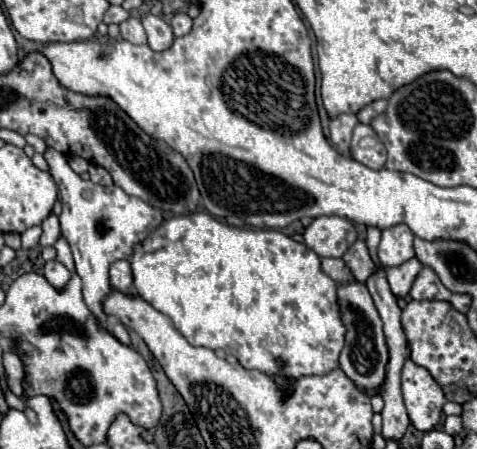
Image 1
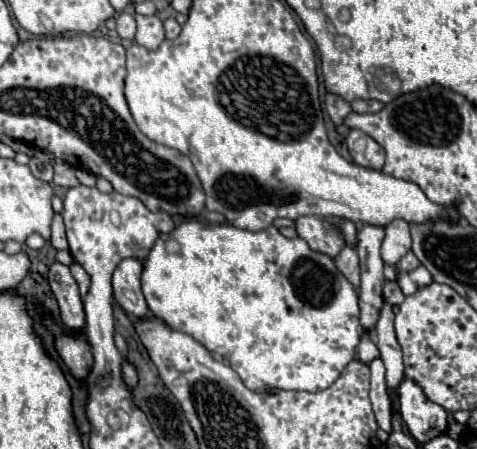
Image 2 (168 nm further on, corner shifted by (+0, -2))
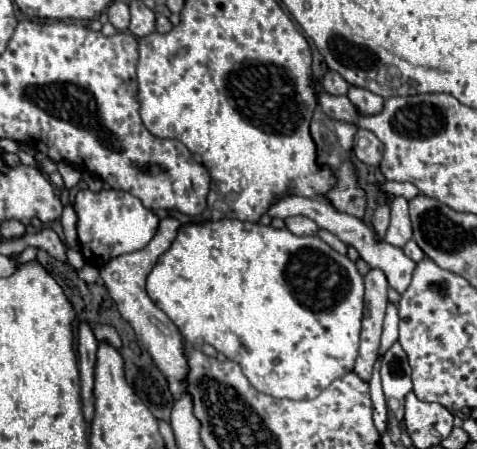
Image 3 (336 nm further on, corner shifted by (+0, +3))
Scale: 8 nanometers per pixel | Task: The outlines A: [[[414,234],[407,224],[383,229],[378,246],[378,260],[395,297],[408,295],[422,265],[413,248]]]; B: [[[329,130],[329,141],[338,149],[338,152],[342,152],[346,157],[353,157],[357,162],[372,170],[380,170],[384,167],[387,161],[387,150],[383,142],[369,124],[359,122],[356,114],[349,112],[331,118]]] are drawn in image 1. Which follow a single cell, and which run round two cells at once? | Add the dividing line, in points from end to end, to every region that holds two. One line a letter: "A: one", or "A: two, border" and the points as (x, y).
A: two, border (414, 257), (398, 265), (383, 268)
B: two, border (359, 122), (352, 129), (349, 145), (350, 156)

